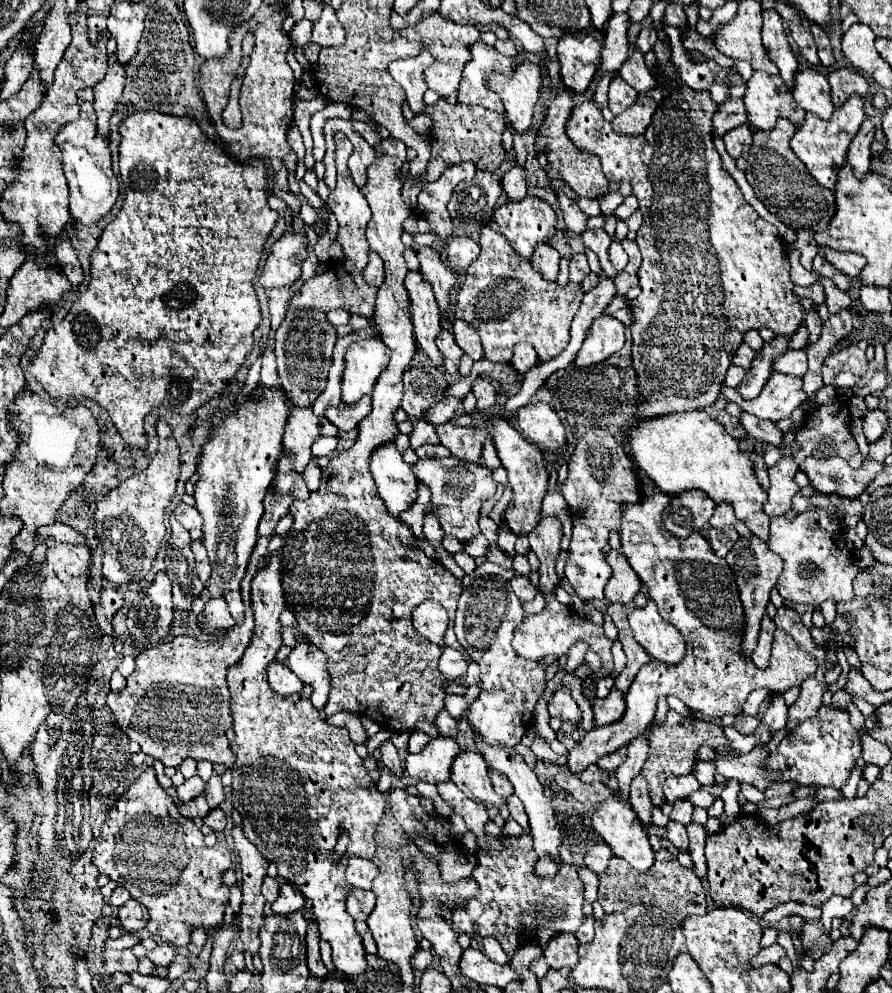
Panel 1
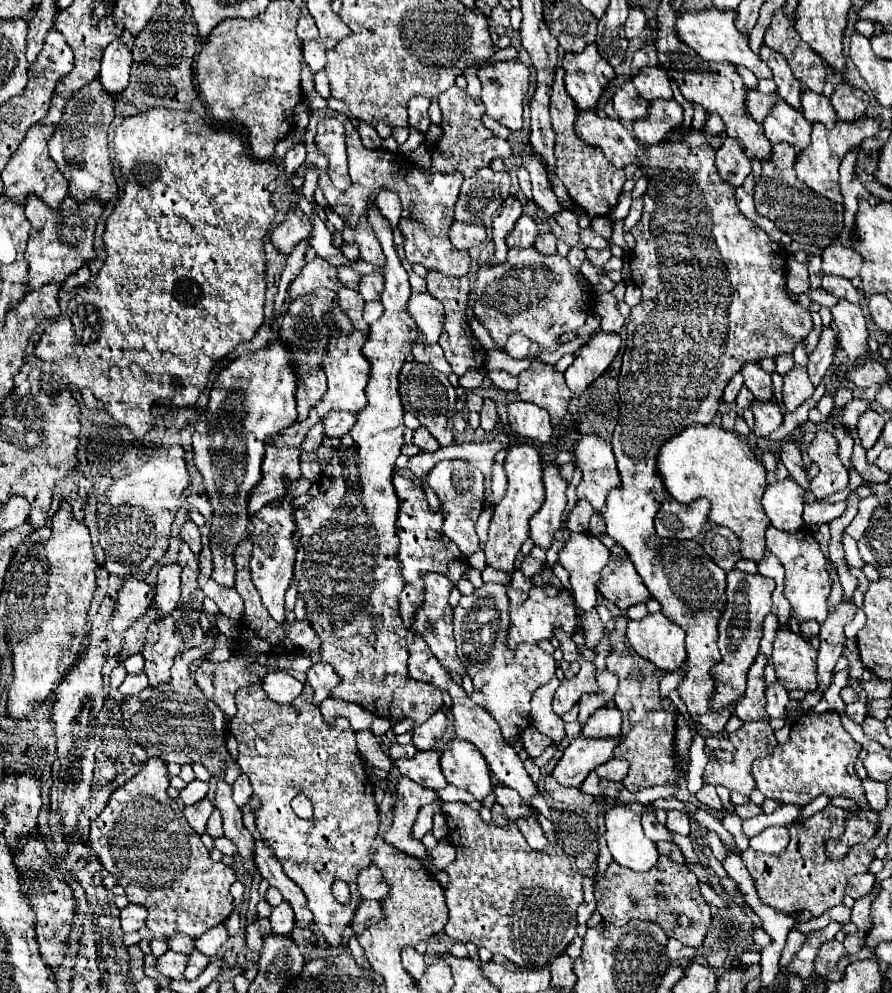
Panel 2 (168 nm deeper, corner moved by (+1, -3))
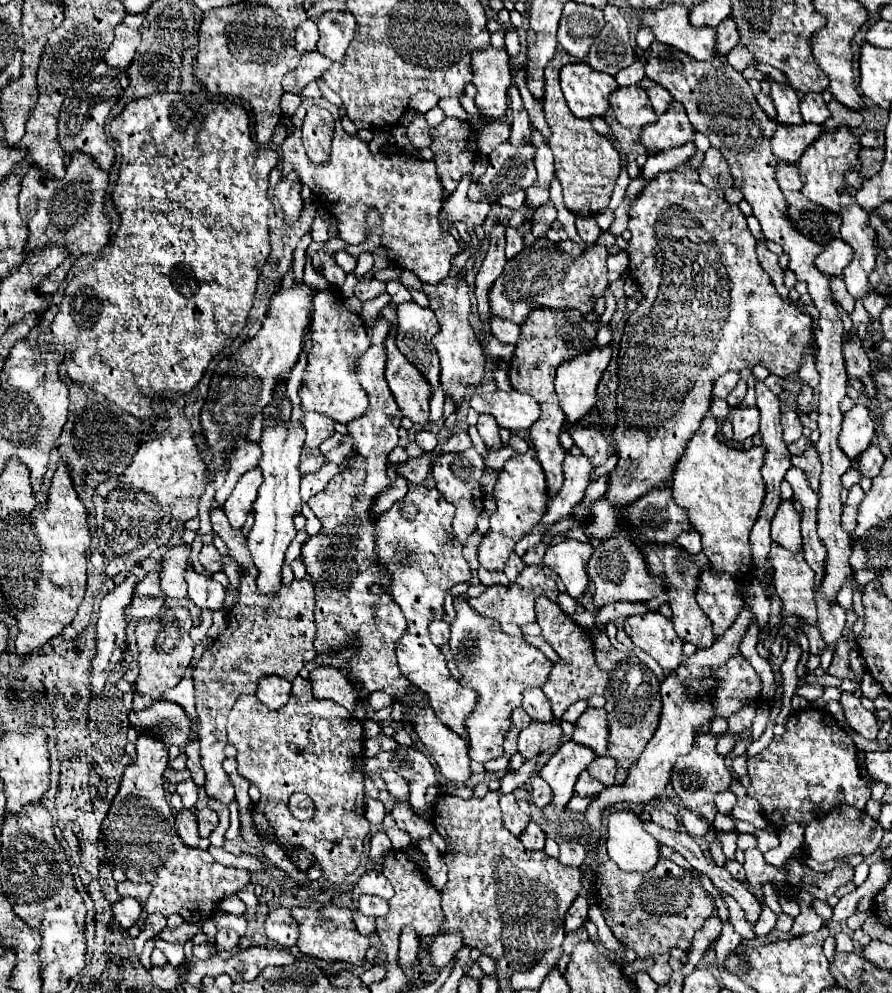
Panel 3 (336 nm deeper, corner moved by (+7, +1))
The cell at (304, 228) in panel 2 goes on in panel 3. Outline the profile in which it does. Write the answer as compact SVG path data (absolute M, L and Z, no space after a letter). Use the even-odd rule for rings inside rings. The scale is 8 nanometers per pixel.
M289 173L289 175L281 177L279 183L275 185L273 195L281 203L287 223L293 223L303 209L303 201L301 201L299 193L301 193L301 179L297 173Z

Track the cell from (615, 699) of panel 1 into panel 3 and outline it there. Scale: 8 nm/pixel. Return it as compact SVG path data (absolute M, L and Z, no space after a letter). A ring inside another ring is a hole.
M587 709L575 723L573 741L593 749L597 757L607 751L607 713L605 709Z

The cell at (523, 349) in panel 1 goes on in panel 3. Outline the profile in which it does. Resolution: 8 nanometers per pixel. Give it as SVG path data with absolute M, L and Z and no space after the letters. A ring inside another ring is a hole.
M493 317L489 325L491 325L491 335L495 339L499 339L501 343L515 343L519 337L519 325L509 321L509 319Z

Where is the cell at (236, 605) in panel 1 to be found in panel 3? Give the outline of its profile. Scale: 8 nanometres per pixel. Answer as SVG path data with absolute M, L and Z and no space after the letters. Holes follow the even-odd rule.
M189 571L185 575L185 581L189 585L189 597L191 601L201 609L221 609L225 601L225 589L215 579L207 579L195 571Z

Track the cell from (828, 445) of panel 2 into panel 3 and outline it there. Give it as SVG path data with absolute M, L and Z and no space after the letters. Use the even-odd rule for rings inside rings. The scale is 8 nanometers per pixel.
M809 447L807 451L803 451L797 457L791 457L791 463L793 463L793 467L799 467L807 475L811 489L817 491L819 489L819 475L821 475L821 461L817 457L815 447Z

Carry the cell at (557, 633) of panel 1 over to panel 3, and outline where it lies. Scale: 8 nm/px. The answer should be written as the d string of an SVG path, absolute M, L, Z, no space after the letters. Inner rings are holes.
M527 565L519 577L509 585L491 585L487 587L479 597L469 599L469 605L483 617L493 619L495 623L515 623L515 625L527 625L535 621L535 599L539 595L557 597L557 585L553 579L549 579L537 565Z

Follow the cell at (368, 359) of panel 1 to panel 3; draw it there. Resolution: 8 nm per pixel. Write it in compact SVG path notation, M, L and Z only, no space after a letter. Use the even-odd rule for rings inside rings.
M327 287L315 297L315 313L309 331L311 349L307 353L307 369L299 389L303 411L323 413L333 421L347 425L367 409L367 393L361 389L361 383L355 377L357 359L369 349L365 323L359 315L343 307L339 289Z

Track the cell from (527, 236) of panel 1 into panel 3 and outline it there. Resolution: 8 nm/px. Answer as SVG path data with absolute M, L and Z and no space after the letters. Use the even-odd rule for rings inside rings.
M507 227L507 247L505 247L505 255L507 255L507 259L513 259L521 249L523 249L523 239L521 239L521 235L517 233L517 229L513 229L513 227Z

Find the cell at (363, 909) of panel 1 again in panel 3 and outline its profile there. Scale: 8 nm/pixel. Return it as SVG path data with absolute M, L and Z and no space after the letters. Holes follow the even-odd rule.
M361 895L357 901L357 907L367 917L385 917L389 913L387 901L381 897L373 897L373 895Z

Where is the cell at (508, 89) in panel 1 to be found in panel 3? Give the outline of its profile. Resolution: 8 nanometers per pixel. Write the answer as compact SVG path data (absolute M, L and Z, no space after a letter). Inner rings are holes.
M487 47L471 55L473 85L477 87L475 105L481 115L491 119L505 117L507 87L511 85L509 55L505 49Z

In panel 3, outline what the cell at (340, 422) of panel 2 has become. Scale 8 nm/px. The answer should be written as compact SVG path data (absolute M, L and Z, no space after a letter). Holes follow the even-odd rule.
M305 413L303 415L303 425L305 425L305 431L307 431L305 445L315 449L325 439L329 439L333 435L335 421L329 421L327 417L321 417L321 413Z

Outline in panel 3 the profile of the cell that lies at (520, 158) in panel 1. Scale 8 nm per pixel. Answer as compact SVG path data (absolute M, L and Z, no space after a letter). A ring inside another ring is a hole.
M515 191L515 193L507 193L507 195L501 195L499 197L499 205L503 205L503 207L509 207L509 209L519 209L521 205L523 205L523 201L525 201L525 191Z

